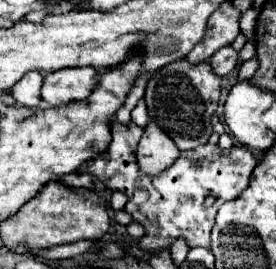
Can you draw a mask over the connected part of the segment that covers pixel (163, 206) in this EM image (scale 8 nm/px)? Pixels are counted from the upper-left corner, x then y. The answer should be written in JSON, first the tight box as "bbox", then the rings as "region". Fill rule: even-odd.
{"bbox":[60,121,256,253],"region":[[[114,121],[108,151],[104,151],[104,155],[96,157],[94,161],[78,167],[80,173],[72,171],[60,181],[68,187],[86,187],[92,191],[120,189],[128,197],[128,205],[124,207],[126,213],[130,213],[132,219],[146,229],[146,235],[140,239],[140,247],[148,253],[170,247],[180,235],[188,241],[188,247],[210,249],[210,231],[214,225],[214,217],[222,203],[236,199],[248,187],[252,169],[256,167],[254,155],[248,149],[236,145],[230,149],[220,149],[218,145],[202,145],[192,151],[182,151],[176,163],[160,175],[146,177],[136,163],[136,147],[140,137],[142,127],[138,127],[134,121],[130,121],[128,125]],[[208,195],[218,195],[218,199],[210,207],[204,205]]]}

